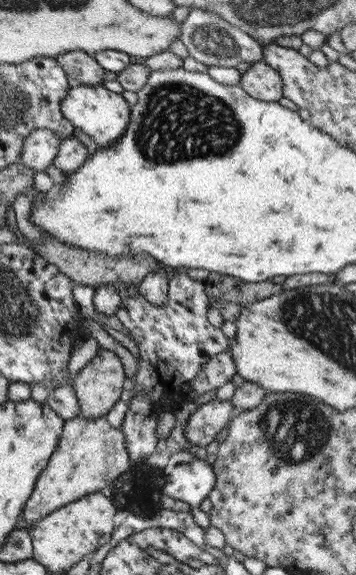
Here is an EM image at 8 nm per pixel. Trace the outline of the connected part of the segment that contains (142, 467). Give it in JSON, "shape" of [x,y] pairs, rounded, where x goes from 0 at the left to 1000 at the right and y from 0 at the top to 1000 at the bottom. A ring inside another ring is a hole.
{"shape":[[[388,803],[315,835],[306,868],[329,889],[379,896],[413,896],[452,885],[531,890],[528,877],[458,859],[466,838],[461,819]]]}

